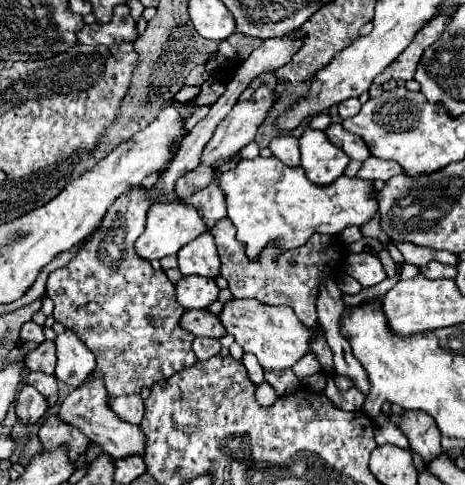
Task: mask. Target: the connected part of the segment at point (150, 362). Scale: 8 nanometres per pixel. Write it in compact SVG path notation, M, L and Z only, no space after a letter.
M143 186L117 198L99 232L65 268L55 270L47 280L47 296L55 302L53 318L75 330L95 354L97 366L83 384L103 380L109 398L137 394L143 386L167 380L197 362L191 348L195 336L179 326L185 310L175 300L175 286L163 270L155 270L151 262L135 254L133 244L145 230L149 206Z

